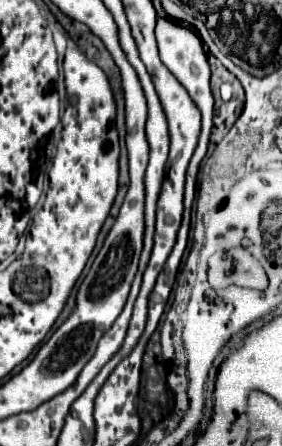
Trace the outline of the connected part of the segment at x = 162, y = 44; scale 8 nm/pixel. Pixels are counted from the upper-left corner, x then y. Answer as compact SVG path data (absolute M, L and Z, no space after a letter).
M166 17L158 19L156 23L156 41L158 41L158 51L160 51L160 59L162 63L168 67L168 71L182 83L182 87L190 93L192 101L196 103L196 107L202 113L202 133L200 133L200 141L198 147L190 159L188 165L188 173L186 173L186 191L184 191L184 211L192 209L192 199L194 199L194 191L196 191L196 173L198 173L198 165L206 155L208 149L208 141L210 141L210 129L212 129L212 117L214 117L214 97L210 93L210 65L206 61L204 49L202 49L202 41L200 37L186 25L174 23Z

